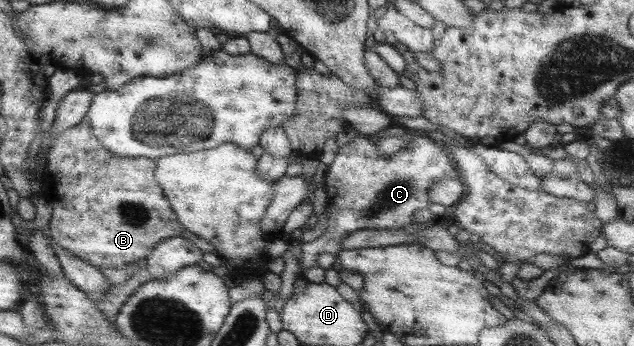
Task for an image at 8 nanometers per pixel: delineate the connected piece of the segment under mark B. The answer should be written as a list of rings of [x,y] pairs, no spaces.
[[[84,117],[75,127],[67,128],[56,138],[53,138],[50,147],[48,147],[47,152],[45,153],[45,158],[45,174],[48,173],[52,176],[52,180],[54,180],[54,192],[56,194],[52,199],[53,213],[49,223],[50,228],[48,228],[47,233],[52,241],[56,241],[56,244],[60,245],[64,251],[72,253],[74,257],[80,258],[80,260],[94,266],[96,269],[101,267],[122,269],[128,265],[140,263],[142,260],[144,261],[148,256],[148,253],[160,242],[172,239],[173,237],[183,237],[185,240],[192,243],[192,245],[196,246],[203,254],[216,254],[214,247],[212,247],[210,243],[202,241],[202,239],[196,237],[196,235],[192,235],[192,233],[186,231],[186,229],[182,229],[180,222],[176,221],[176,215],[174,215],[171,204],[168,202],[167,196],[164,196],[162,187],[155,179],[156,160],[146,157],[119,157],[112,154],[104,145],[101,145],[101,142],[92,134],[92,129],[89,127],[89,122],[86,117]]]

